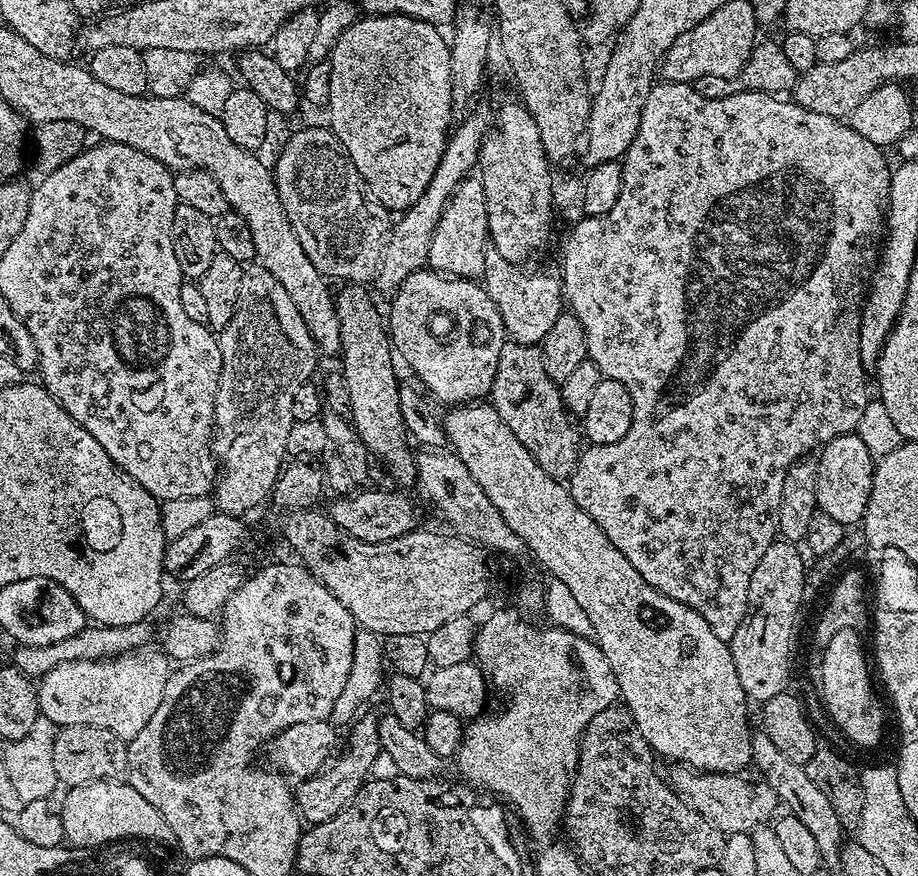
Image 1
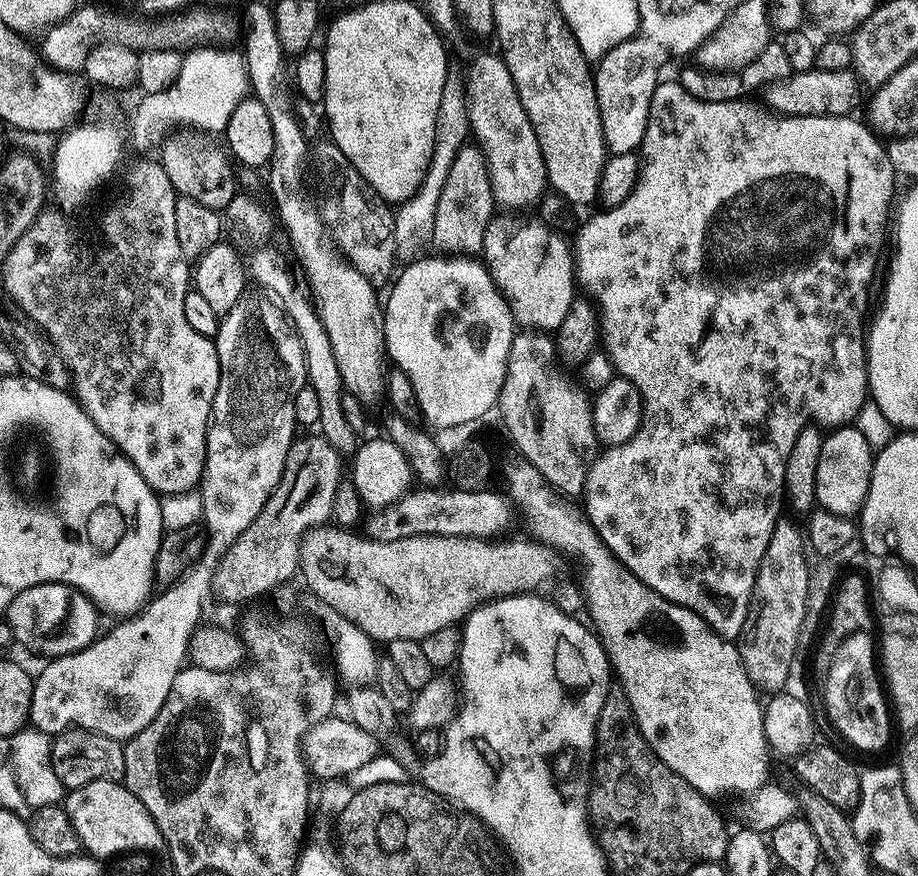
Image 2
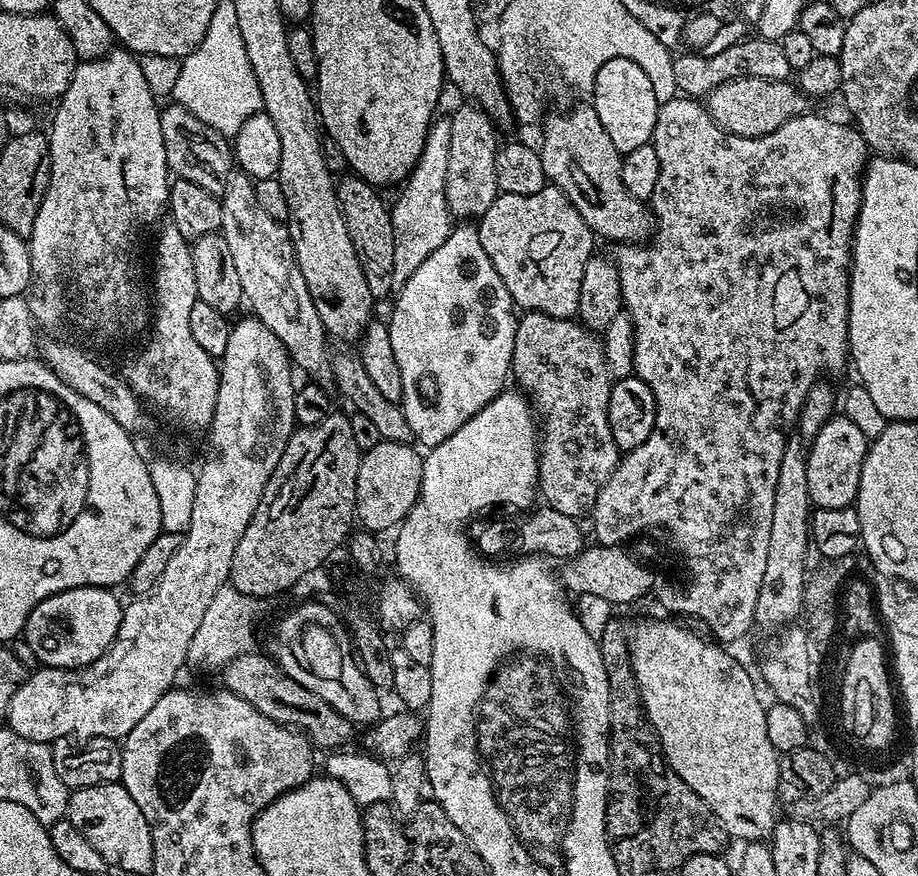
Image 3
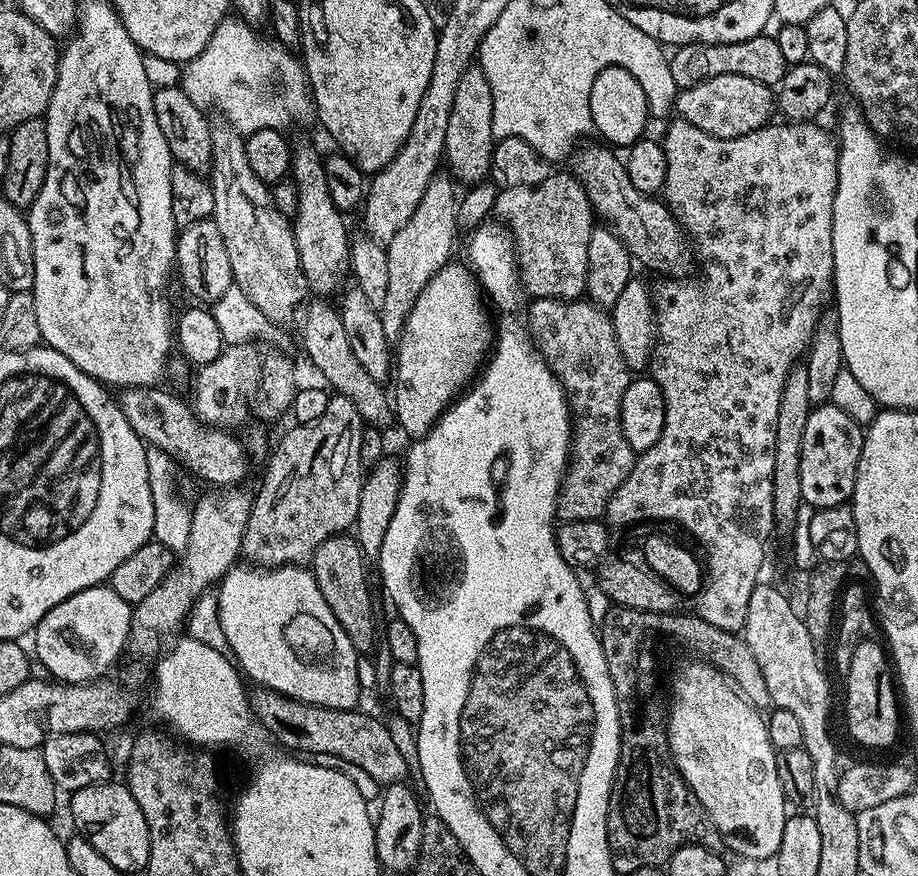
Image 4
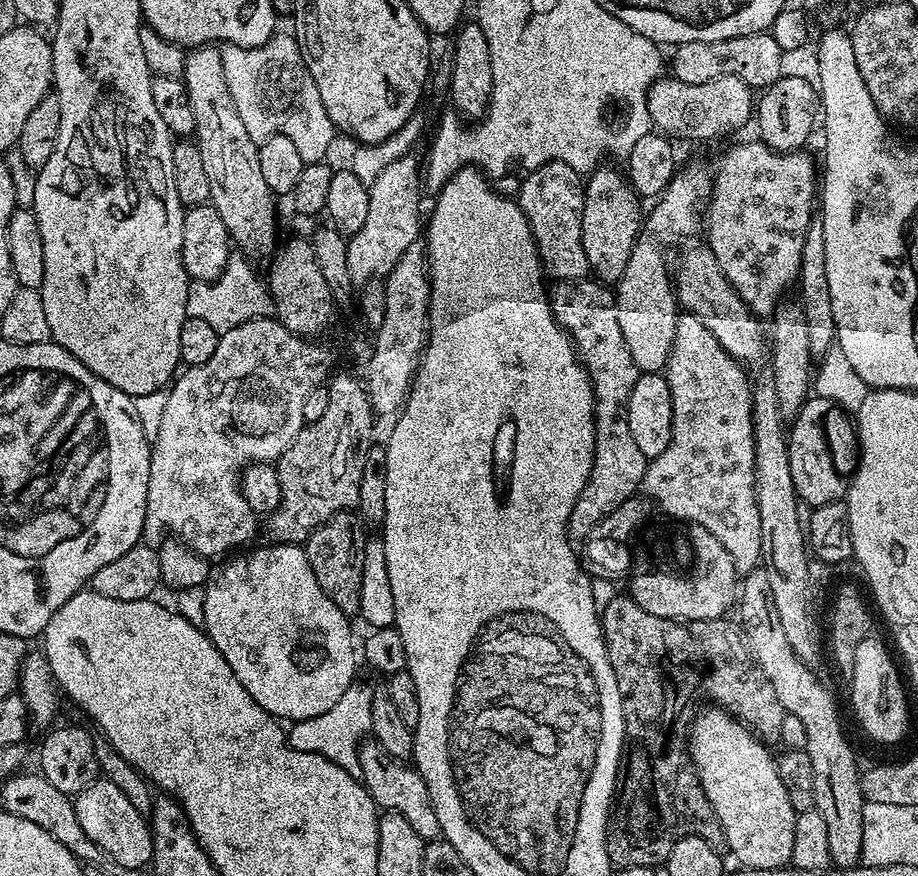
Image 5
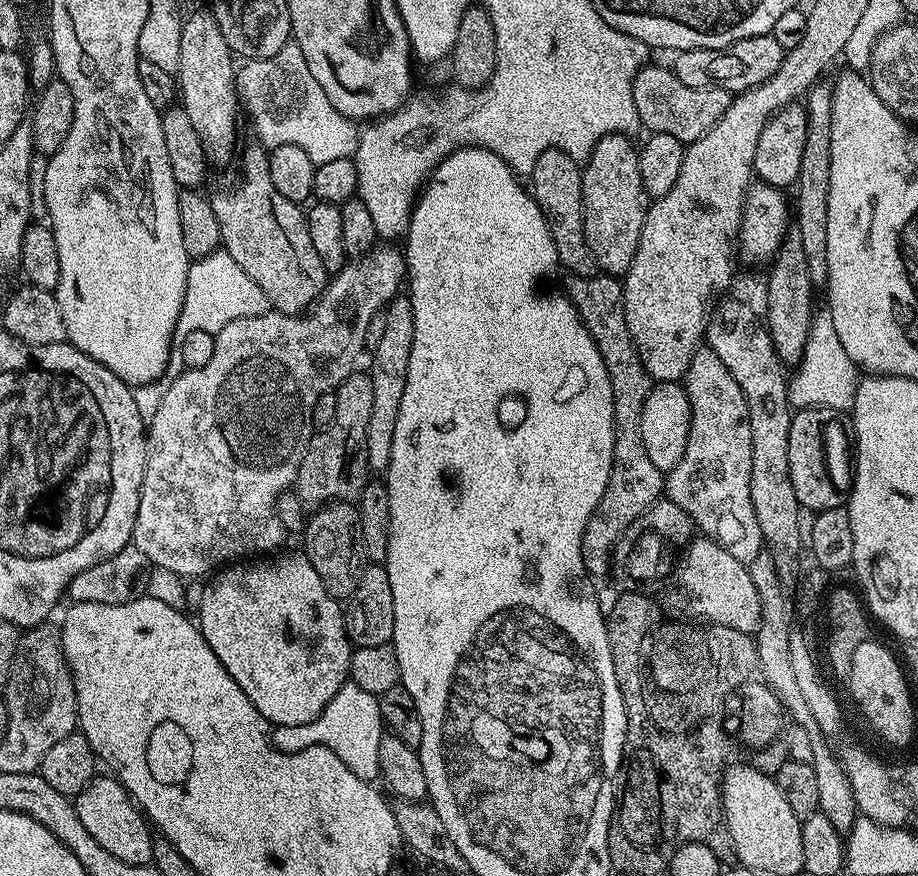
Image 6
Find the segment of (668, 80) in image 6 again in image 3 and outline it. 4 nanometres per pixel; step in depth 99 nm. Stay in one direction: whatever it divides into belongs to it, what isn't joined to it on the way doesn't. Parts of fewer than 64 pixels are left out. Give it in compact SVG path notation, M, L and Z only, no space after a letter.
M753 76L733 78L719 84L706 97L706 107L718 126L739 136L765 136L778 126L809 111L809 97L788 80L759 80Z

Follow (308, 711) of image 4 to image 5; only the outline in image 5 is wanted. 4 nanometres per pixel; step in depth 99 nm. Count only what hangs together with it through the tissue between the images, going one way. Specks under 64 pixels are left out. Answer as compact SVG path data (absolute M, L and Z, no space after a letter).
M373 740L365 741L359 748L359 764L361 768L360 780L379 809L402 814L414 831L425 842L441 839L438 814L434 814L434 806L430 798L430 790L426 790L426 782L411 763L395 760L386 754Z

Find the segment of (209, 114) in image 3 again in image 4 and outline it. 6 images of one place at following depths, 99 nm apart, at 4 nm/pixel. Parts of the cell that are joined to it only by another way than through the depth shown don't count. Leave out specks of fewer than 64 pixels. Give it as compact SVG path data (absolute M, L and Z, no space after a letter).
M225 17L224 20L218 25L218 27L215 28L214 34L211 35L210 40L203 48L202 54L196 56L195 59L189 61L183 67L181 73L180 87L186 94L189 95L190 100L194 102L196 106L205 110L211 110L211 108L214 108L218 113L224 115L221 117L223 117L223 119L229 125L231 125L233 129L243 135L247 136L250 133L257 133L258 130L264 129L278 129L284 132L288 130L288 127L300 124L306 121L309 117L313 117L314 105L312 102L310 89L308 87L307 73L304 70L304 66L301 62L301 59L295 53L292 53L291 49L288 49L287 47L285 47L284 44L280 44L275 40L269 42L269 44L267 45L266 43L262 42L258 37L256 37L254 32L255 29L251 27L251 25L248 25L237 17Z

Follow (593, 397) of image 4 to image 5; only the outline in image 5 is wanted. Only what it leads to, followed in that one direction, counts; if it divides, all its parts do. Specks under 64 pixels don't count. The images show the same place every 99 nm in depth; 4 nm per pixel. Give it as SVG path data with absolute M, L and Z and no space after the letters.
M595 278L582 280L561 280L548 288L548 301L552 307L554 318L572 340L588 376L592 379L592 392L596 396L596 453L594 466L588 479L588 485L582 490L578 502L568 519L568 539L572 542L583 542L600 522L618 510L641 491L644 475L648 469L648 459L638 450L633 436L630 434L630 422L626 418L630 392L634 390L634 382L642 375L638 366L634 366L634 358L630 358L630 350L626 347L626 338L622 338L622 330L618 327L618 310L616 309L616 293L609 285Z

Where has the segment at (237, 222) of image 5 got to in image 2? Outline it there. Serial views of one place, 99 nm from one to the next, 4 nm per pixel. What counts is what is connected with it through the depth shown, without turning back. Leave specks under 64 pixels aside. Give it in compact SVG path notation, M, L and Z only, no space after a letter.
M262 246L251 253L251 260L248 260L249 277L262 288L267 297L285 315L285 319L291 326L293 333L302 346L304 361L307 368L307 385L314 390L318 397L318 406L321 407L318 425L319 433L342 456L351 455L359 447L360 440L354 434L354 430L347 425L346 416L342 411L342 396L344 383L341 380L341 371L334 359L334 352L331 349L330 338L326 335L325 327L317 314L313 301L309 295L296 286L296 280L288 266L285 256L278 252L273 246Z

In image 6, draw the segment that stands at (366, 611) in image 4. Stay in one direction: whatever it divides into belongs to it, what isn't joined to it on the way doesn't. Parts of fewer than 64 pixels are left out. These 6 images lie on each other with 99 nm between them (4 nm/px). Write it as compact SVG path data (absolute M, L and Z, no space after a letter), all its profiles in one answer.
M329 502L307 517L302 531L304 538L303 555L308 557L310 566L318 570L322 586L331 596L346 598L358 586L358 578L366 567L362 546L362 530L357 505L352 502Z

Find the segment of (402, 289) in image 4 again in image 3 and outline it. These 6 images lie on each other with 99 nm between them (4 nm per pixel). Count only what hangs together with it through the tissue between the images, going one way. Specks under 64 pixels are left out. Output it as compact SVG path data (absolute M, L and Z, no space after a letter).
M440 118L433 119L432 127L426 134L426 142L422 146L422 154L418 158L418 162L412 167L408 173L408 179L403 181L402 187L399 189L400 197L396 200L396 205L391 205L392 229L394 230L394 278L393 285L401 286L406 283L407 279L418 269L434 250L438 250L438 246L442 246L442 242L446 242L448 233L454 227L454 217L448 210L446 202L446 165L450 159L450 126L451 119Z

